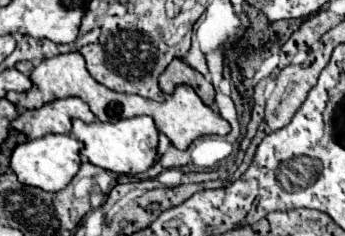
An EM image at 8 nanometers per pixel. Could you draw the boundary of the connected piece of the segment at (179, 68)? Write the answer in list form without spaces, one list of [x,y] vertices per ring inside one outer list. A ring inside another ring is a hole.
[[[174,59],[166,67],[166,71],[160,75],[160,89],[166,97],[172,95],[172,91],[178,85],[190,85],[198,93],[198,97],[204,101],[204,105],[214,103],[214,85],[210,81],[206,81],[202,73],[188,67],[182,59]]]

